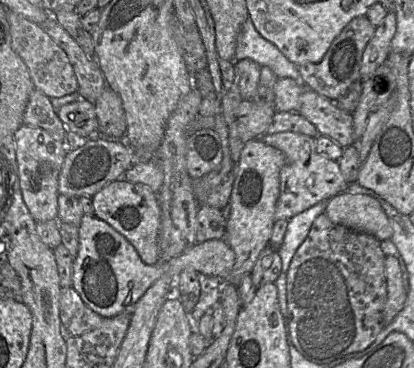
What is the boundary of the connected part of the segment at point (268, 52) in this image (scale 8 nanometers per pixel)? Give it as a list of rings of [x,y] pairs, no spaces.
[[[249,17],[241,27],[236,44],[235,62],[243,59],[269,67],[277,78],[299,80],[298,67],[257,32]]]

